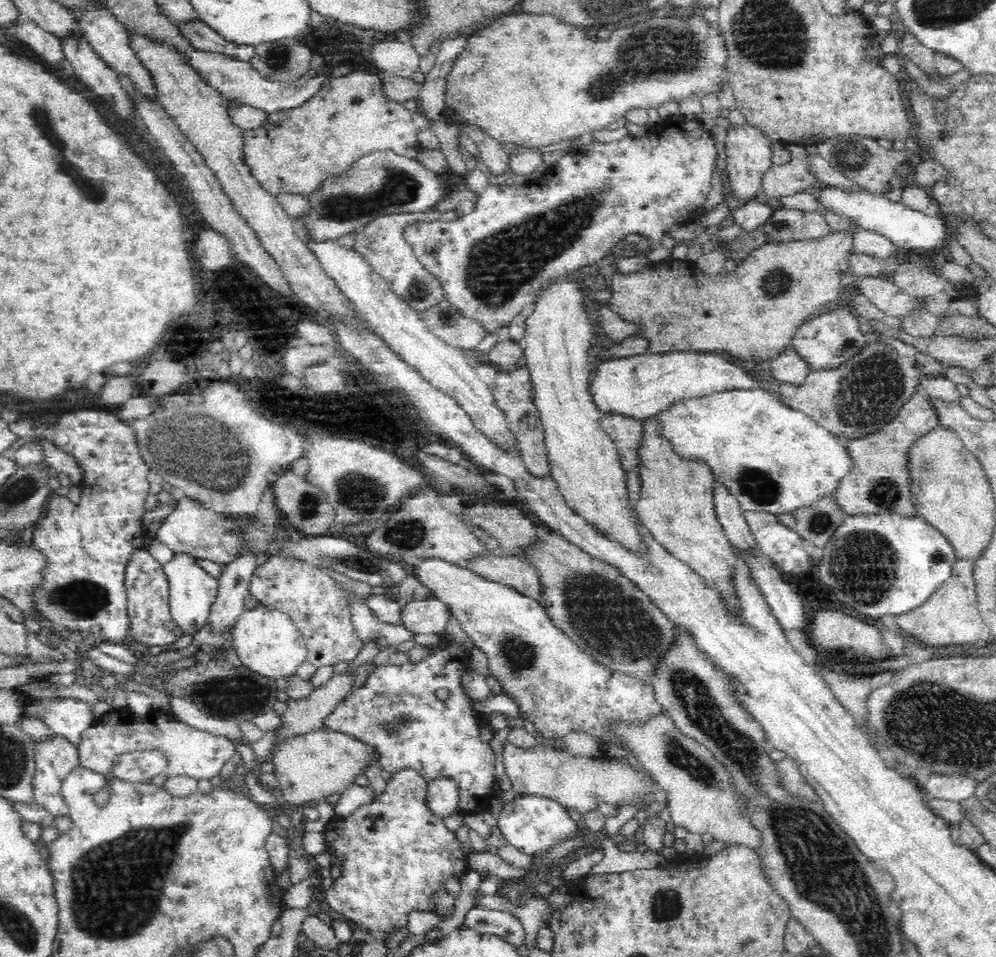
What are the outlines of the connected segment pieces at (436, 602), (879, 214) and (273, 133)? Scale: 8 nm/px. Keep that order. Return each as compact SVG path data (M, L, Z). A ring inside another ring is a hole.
M432 596L404 605L402 616L403 626L415 634L442 635L452 611L446 602Z
M822 184L820 190L820 204L822 209L832 209L839 216L846 216L854 220L860 228L866 228L872 232L879 232L890 239L896 250L902 253L909 253L912 250L933 250L947 242L949 237L944 216L926 216L904 206L901 202L892 202L884 194L864 192L842 192L836 187L829 187Z
M341 72L305 104L272 112L264 128L243 130L241 156L264 190L274 195L290 192L307 198L328 175L342 172L370 152L391 149L402 156L415 157L421 147L417 130L430 126L426 116L384 98L380 75Z

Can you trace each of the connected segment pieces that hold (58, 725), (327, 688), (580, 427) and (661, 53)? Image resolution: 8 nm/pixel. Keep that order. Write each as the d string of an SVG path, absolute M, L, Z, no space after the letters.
M64 698L60 702L50 702L50 704L34 704L34 706L23 707L26 716L41 719L55 734L62 735L74 748L79 748L83 732L91 726L90 706L93 704L77 700L74 698Z
M336 672L333 676L324 684L324 686L320 686L317 688L318 690L314 690L308 698L300 698L300 700L288 700L286 704L286 712L284 712L284 716L281 717L281 723L279 727L275 730L275 735L272 741L272 744L269 746L269 751L267 757L265 759L260 759L257 757L256 766L254 766L254 774L256 774L256 778L260 779L262 776L262 764L264 762L268 762L274 756L274 750L280 746L280 744L284 744L286 740L290 740L290 738L294 738L294 736L302 736L304 734L308 734L308 732L317 731L323 728L323 720L325 716L328 716L328 713L331 713L334 708L347 696L348 692L352 690L352 686L354 686L354 680L356 680L356 675L352 674L352 672Z
M565 277L546 288L534 303L533 313L527 317L526 340L523 355L526 366L530 369L534 385L534 402L540 411L542 426L545 430L546 450L550 461L552 477L556 481L560 494L566 504L584 518L592 528L612 544L617 544L634 557L648 556L648 545L640 531L639 513L636 512L637 501L632 502L628 491L628 479L623 460L617 452L617 446L601 425L602 414L598 412L588 392L591 379L588 348L592 337L592 325L585 312L583 300L584 285Z
M516 10L509 12L507 16L495 18L486 28L479 29L465 40L464 48L457 53L446 77L442 117L447 118L456 126L476 126L491 138L503 143L513 143L519 146L519 149L540 149L560 141L573 140L584 133L606 129L611 123L624 119L630 108L657 109L660 104L670 99L678 99L682 102L682 99L688 98L690 94L701 96L701 98L704 94L712 94L712 92L718 94L723 82L727 80L724 62L726 62L726 50L724 50L720 28L716 28L714 24L705 20L702 13L695 13L692 16L662 16L656 20L648 20L644 24L614 30L608 40L592 40L586 36L585 30L578 30L554 15L530 14Z

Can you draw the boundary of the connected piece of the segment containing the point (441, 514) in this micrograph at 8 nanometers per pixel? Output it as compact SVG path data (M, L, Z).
M432 487L402 501L398 512L392 514L383 526L374 528L366 536L368 550L392 560L407 557L410 561L437 559L462 566L462 562L474 556L488 556L483 544L462 519L444 509L438 501L438 494Z

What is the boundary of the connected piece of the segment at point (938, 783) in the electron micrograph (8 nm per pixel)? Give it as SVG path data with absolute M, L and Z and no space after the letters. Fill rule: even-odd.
M932 773L921 788L932 797L960 802L974 796L978 784L979 780L968 775Z

